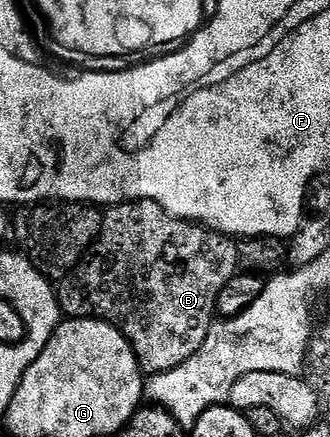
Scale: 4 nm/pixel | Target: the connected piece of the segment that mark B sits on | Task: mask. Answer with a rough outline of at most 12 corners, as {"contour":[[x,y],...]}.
{"contour":[[116,204],[61,281],[143,373],[204,346],[239,275],[231,237]]}

